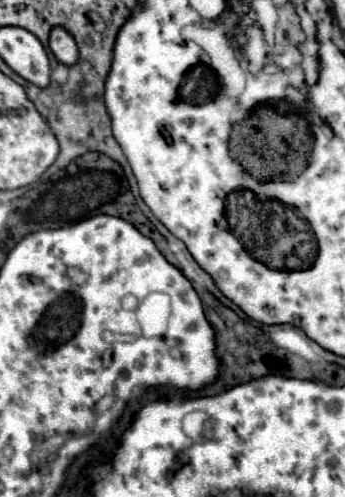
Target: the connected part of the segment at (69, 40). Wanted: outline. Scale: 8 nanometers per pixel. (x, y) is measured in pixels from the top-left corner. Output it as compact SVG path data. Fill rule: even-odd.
M60 26L52 28L50 32L50 50L54 52L56 60L66 66L74 66L78 60L78 46L74 38Z

